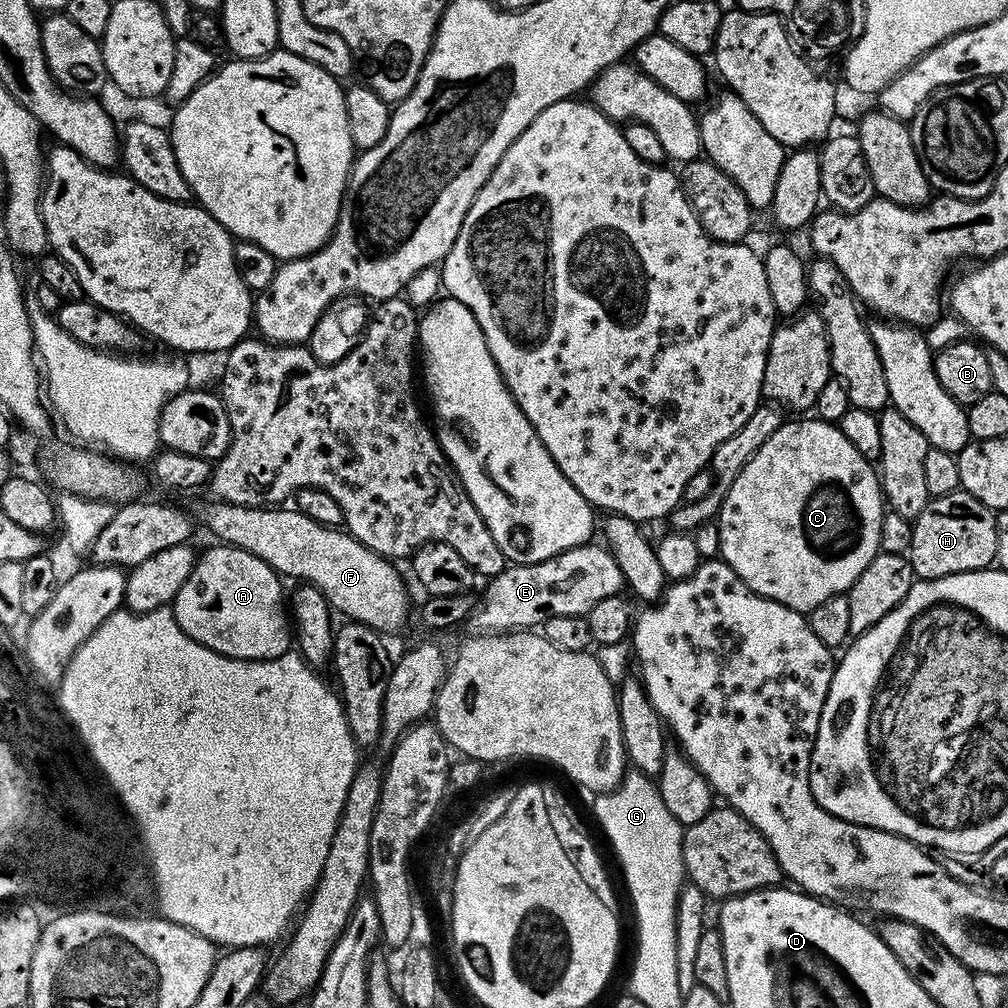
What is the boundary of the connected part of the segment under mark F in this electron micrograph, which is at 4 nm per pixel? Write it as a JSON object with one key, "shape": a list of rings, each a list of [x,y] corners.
{"shape":[[[219,502],[209,503],[204,512],[208,528],[217,536],[221,545],[232,545],[256,555],[268,563],[281,577],[293,576],[305,585],[317,588],[327,600],[329,609],[338,611],[352,622],[365,624],[381,634],[389,634],[400,628],[408,620],[408,588],[402,577],[396,573],[393,561],[372,552],[362,542],[358,542],[347,531],[336,526],[325,526],[314,522],[306,514],[297,512],[292,506],[269,506],[267,508],[246,508]]]}

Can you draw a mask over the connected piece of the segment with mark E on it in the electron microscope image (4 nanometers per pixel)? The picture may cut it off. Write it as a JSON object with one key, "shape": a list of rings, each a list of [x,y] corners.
{"shape":[[[596,542],[579,544],[576,548],[566,550],[554,558],[546,558],[537,564],[512,564],[505,567],[502,574],[487,581],[488,589],[482,593],[482,606],[477,607],[470,617],[470,624],[476,627],[473,629],[480,634],[508,634],[513,630],[532,630],[555,616],[587,617],[588,612],[594,610],[594,605],[602,602],[602,598],[621,595],[626,584],[622,570],[607,547],[599,546]]]}

